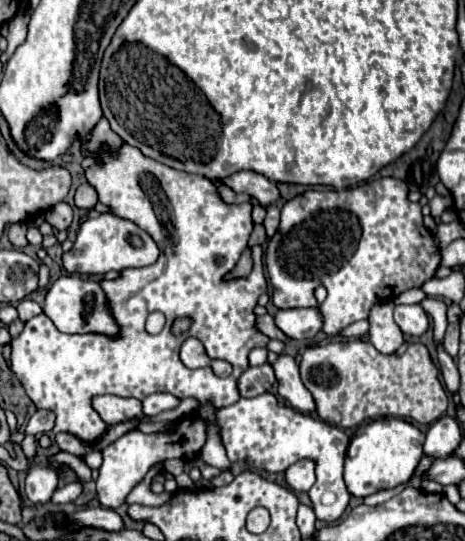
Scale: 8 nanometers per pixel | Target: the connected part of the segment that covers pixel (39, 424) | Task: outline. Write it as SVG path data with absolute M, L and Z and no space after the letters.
M45 409L35 411L25 425L25 435L49 433L53 429L53 425L55 425L55 415L51 411L45 411Z

